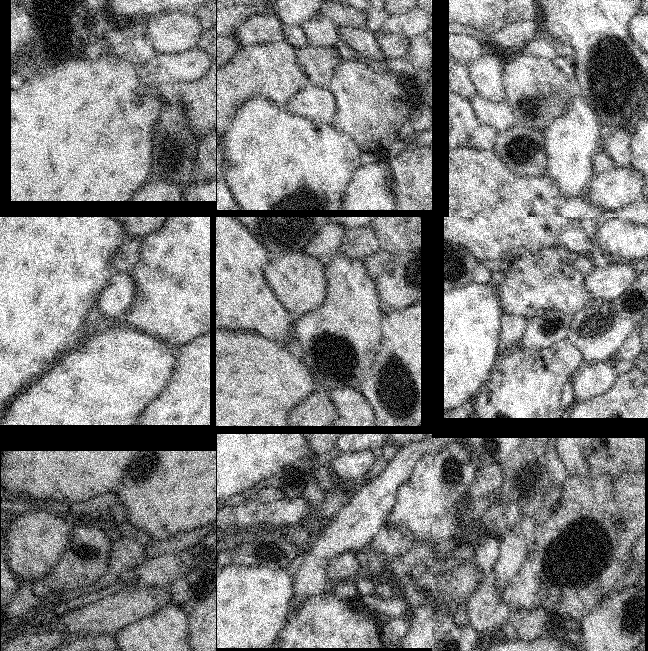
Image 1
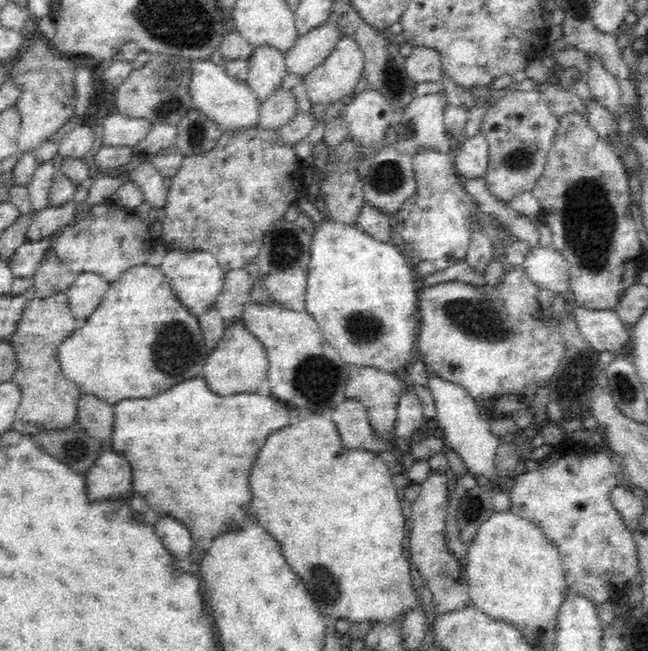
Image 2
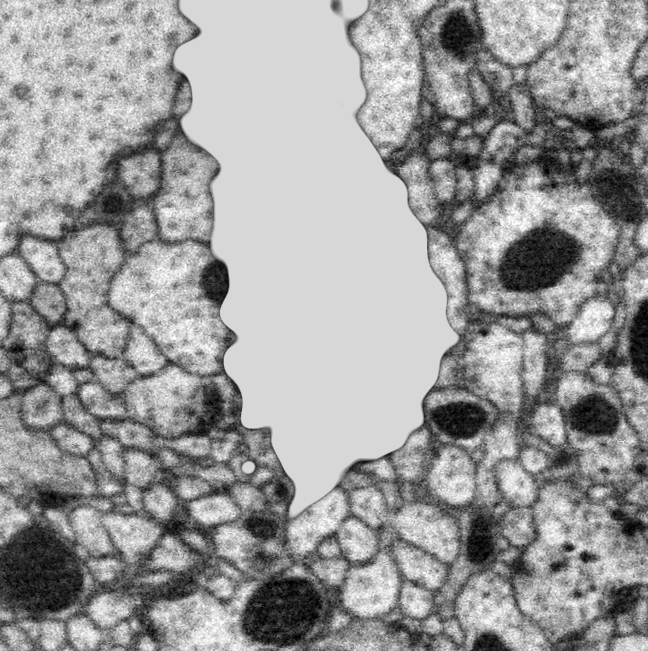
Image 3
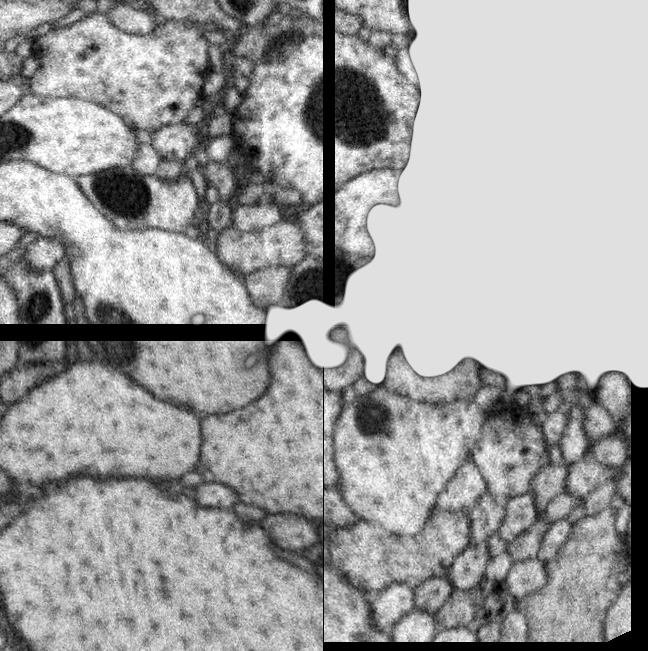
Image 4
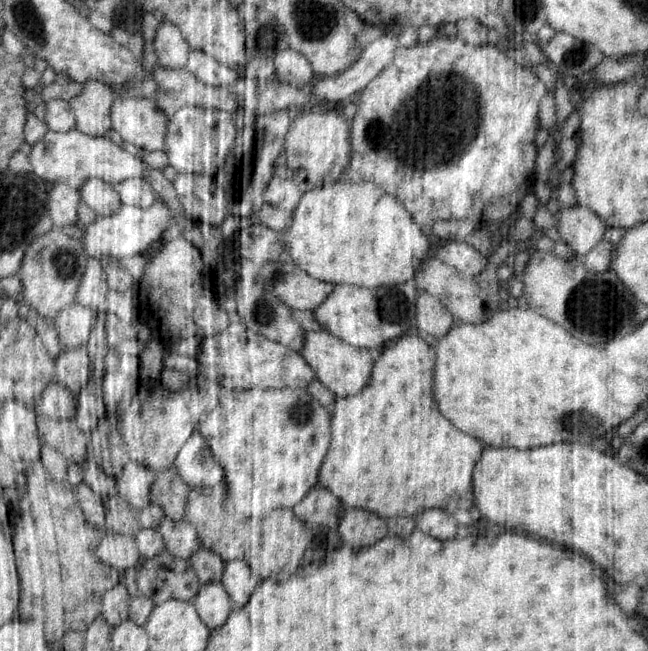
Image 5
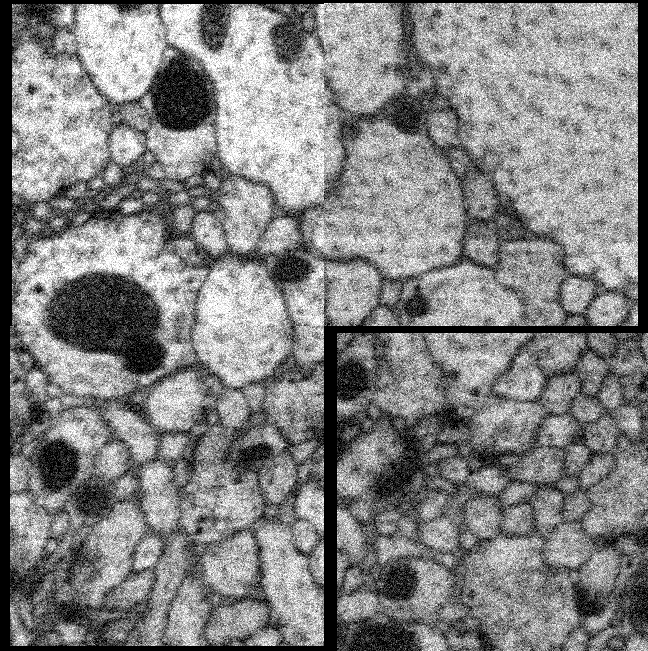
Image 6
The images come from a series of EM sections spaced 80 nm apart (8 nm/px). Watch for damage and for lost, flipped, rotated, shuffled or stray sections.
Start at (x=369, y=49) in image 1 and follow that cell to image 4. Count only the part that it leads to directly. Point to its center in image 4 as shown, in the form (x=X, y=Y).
(x=549, y=483)

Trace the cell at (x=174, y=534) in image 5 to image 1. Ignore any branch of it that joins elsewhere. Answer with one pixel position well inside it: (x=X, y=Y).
(x=260, y=28)

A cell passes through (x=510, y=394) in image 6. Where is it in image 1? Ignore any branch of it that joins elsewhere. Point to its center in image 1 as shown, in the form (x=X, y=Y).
(x=322, y=104)

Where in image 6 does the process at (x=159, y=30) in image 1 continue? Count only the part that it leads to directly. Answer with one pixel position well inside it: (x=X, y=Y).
(x=611, y=308)

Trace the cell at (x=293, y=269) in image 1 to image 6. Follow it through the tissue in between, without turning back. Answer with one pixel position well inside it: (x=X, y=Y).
(x=355, y=286)

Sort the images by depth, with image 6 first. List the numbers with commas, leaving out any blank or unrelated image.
6, 5, 4, 3, 2, 1

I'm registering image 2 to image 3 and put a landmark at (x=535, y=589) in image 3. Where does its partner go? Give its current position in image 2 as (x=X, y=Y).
(x=436, y=0)

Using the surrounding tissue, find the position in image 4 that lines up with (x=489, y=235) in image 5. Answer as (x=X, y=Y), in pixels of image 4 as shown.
(x=242, y=184)

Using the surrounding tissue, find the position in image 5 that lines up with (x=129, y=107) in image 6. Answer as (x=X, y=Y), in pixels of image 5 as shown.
(x=623, y=248)

